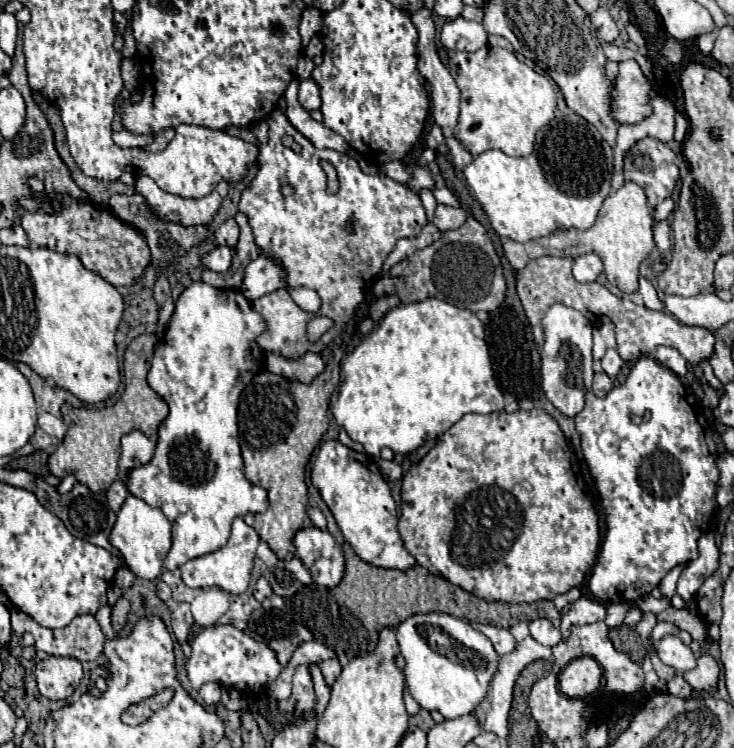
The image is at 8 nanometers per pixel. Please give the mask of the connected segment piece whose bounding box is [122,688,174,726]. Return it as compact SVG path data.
M164 688L162 692L146 698L146 700L142 700L142 702L138 702L138 704L132 704L126 712L122 712L124 724L132 724L134 726L134 724L140 724L140 722L148 720L150 714L156 712L158 708L166 706L172 700L172 696L174 696L174 690L172 688Z

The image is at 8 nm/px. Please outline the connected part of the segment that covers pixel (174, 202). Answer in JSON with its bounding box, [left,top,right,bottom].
[134,176,222,226]

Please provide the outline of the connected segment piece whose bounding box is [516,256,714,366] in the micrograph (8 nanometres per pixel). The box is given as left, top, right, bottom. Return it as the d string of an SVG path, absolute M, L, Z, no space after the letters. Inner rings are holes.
M542 256L536 260L530 260L524 270L516 274L516 290L522 302L522 308L526 312L528 322L532 324L532 334L536 344L541 347L544 344L542 336L542 314L546 308L554 302L566 304L570 308L580 308L582 312L592 312L594 316L606 316L616 324L616 340L618 340L618 354L622 360L638 360L640 354L646 356L656 350L656 346L672 346L676 348L684 360L692 366L700 366L704 360L712 358L712 348L714 348L714 334L708 332L706 328L692 328L676 322L672 316L664 312L654 312L648 310L646 306L636 306L628 298L618 298L610 294L604 286L590 282L590 284L580 284L572 276L572 258L554 258L554 256Z

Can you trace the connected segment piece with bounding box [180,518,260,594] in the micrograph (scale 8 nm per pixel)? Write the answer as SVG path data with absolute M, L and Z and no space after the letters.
M234 518L232 522L232 534L226 546L222 546L216 552L210 552L206 556L188 560L186 564L180 566L182 572L182 580L186 586L190 588L206 588L206 586L218 586L230 594L242 594L248 588L248 580L250 580L250 570L252 570L252 562L256 556L256 546L258 546L260 538L258 534L242 520L242 518Z

